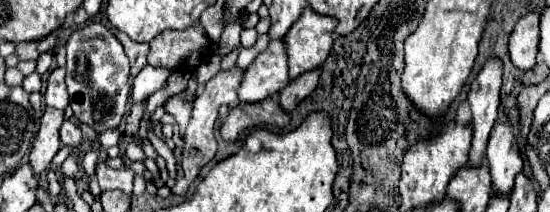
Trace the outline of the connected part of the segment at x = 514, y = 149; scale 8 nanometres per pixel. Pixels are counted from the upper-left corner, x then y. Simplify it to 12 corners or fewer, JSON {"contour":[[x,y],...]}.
{"contour":[[507,121],[489,137],[493,193],[511,193],[523,159]]}

